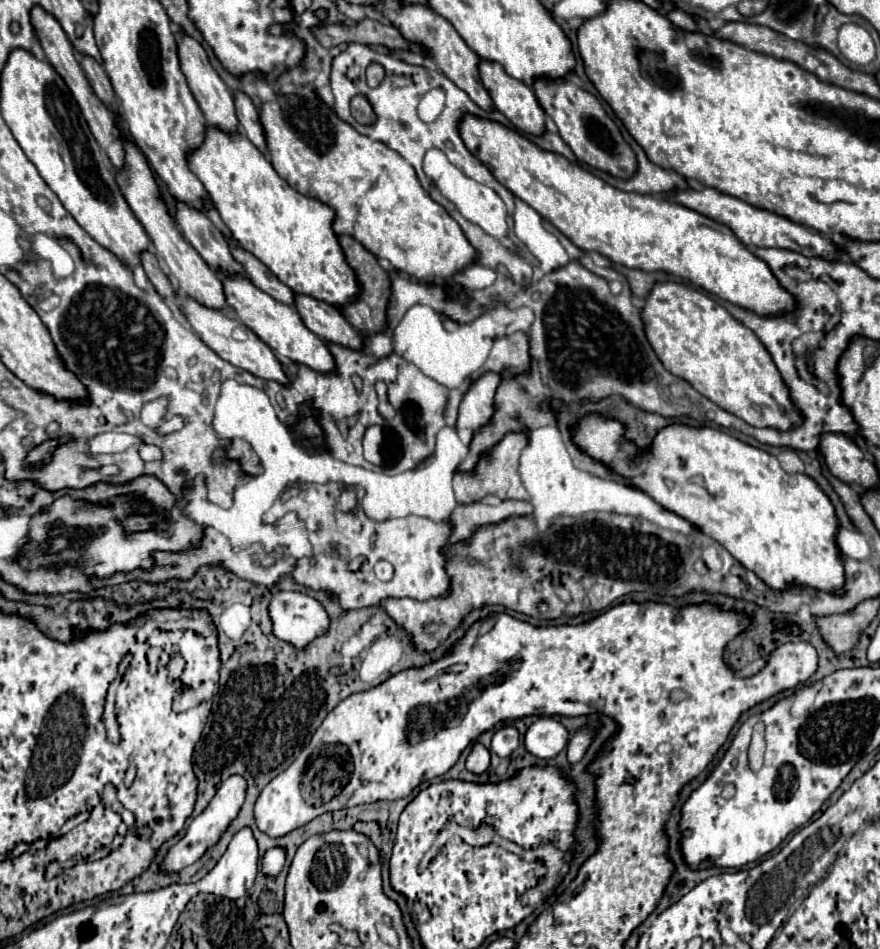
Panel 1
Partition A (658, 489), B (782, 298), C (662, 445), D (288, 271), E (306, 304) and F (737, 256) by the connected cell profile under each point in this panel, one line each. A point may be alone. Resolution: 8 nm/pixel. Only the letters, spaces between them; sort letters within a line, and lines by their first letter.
A C
B F
D
E

